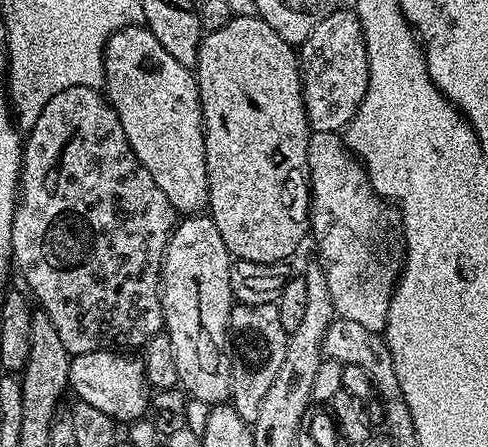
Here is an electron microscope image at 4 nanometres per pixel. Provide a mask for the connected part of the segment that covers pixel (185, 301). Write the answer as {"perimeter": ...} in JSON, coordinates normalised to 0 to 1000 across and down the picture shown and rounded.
{"perimeter":[[[385,481],[355,510],[336,564],[336,593],[328,600],[328,676],[336,689],[334,743],[344,747],[348,776],[357,776],[357,812],[365,812],[367,868],[375,870],[387,890],[404,888],[430,908],[465,899],[475,884],[475,790],[471,787],[471,729],[467,723],[480,680],[480,667],[471,651],[471,595],[475,595],[475,586],[477,577],[469,568],[463,544],[455,544],[455,526],[447,526],[447,508],[439,508],[432,483]]]}

